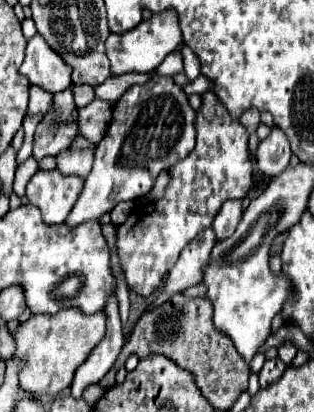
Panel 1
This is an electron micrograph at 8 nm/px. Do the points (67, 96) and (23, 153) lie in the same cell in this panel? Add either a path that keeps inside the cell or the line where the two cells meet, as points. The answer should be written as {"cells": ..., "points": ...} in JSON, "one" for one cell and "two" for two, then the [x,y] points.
{"cells":"two","points":[[32,155],[36,127],[42,122],[45,114],[49,114],[54,108],[54,94]]}

